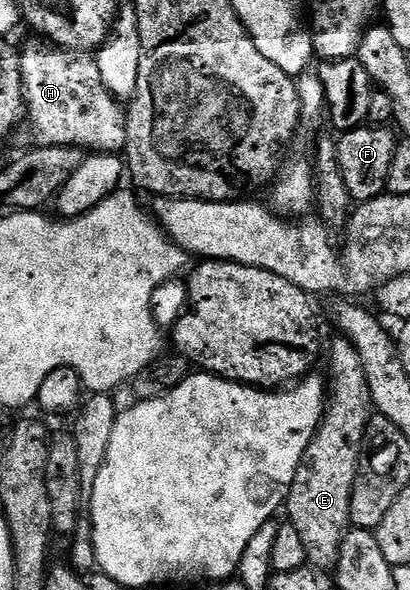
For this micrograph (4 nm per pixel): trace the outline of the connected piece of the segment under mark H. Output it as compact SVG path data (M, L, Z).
M46 46L50 48L30 48L25 53L21 53L20 59L22 62L22 89L26 95L26 115L28 117L28 125L34 131L35 145L43 148L51 148L52 146L64 146L65 148L81 148L87 153L113 153L122 154L126 150L126 112L123 105L119 101L115 100L114 96L106 87L100 76L100 70L98 69L98 61L94 58L79 58L77 55L71 54L66 50L59 50L54 46Z

